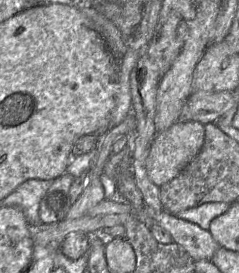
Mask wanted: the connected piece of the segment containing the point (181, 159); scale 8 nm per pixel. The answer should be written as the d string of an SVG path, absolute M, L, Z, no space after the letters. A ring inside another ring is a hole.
M177 121L153 138L146 167L151 181L161 187L174 179L197 156L204 145L205 125Z

